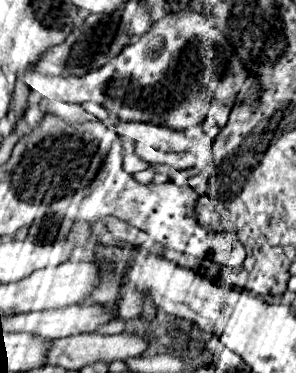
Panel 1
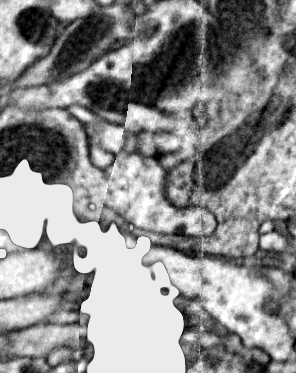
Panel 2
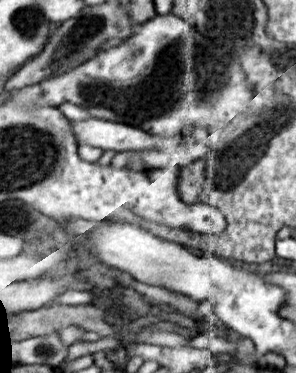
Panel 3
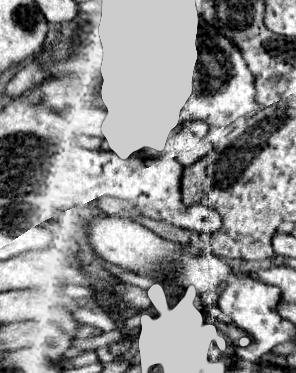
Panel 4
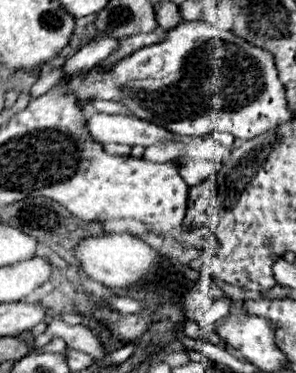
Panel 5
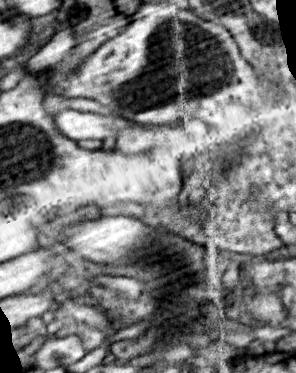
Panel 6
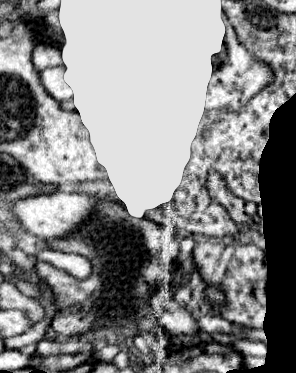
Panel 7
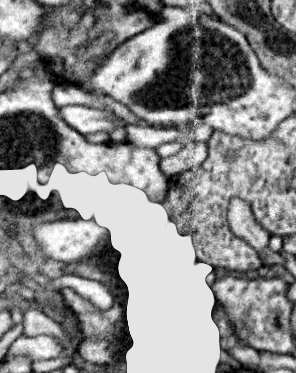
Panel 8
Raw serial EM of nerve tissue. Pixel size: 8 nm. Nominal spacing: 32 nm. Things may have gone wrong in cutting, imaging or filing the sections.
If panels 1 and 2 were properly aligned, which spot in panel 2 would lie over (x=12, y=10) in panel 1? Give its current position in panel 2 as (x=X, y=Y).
(x=1, y=30)

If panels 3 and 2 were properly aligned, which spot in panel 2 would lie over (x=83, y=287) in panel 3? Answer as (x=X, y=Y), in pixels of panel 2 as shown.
(x=70, y=307)

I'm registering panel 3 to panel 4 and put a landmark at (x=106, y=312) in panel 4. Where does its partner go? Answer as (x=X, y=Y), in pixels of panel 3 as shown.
(x=101, y=316)

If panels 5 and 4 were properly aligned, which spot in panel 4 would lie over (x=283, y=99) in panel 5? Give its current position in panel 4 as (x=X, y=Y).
(x=256, y=89)

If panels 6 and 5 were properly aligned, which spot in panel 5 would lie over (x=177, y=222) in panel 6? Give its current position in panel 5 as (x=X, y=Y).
(x=177, y=245)

